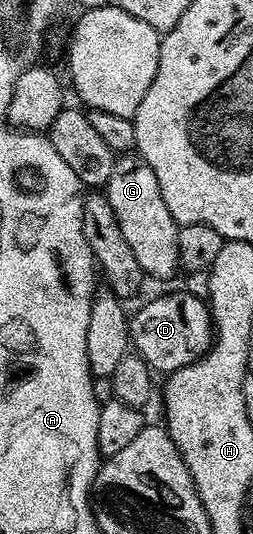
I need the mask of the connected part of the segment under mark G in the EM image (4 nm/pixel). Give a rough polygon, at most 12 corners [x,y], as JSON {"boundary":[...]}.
{"boundary":[[132,152],[106,193],[149,279],[181,269],[180,227],[158,176]]}

